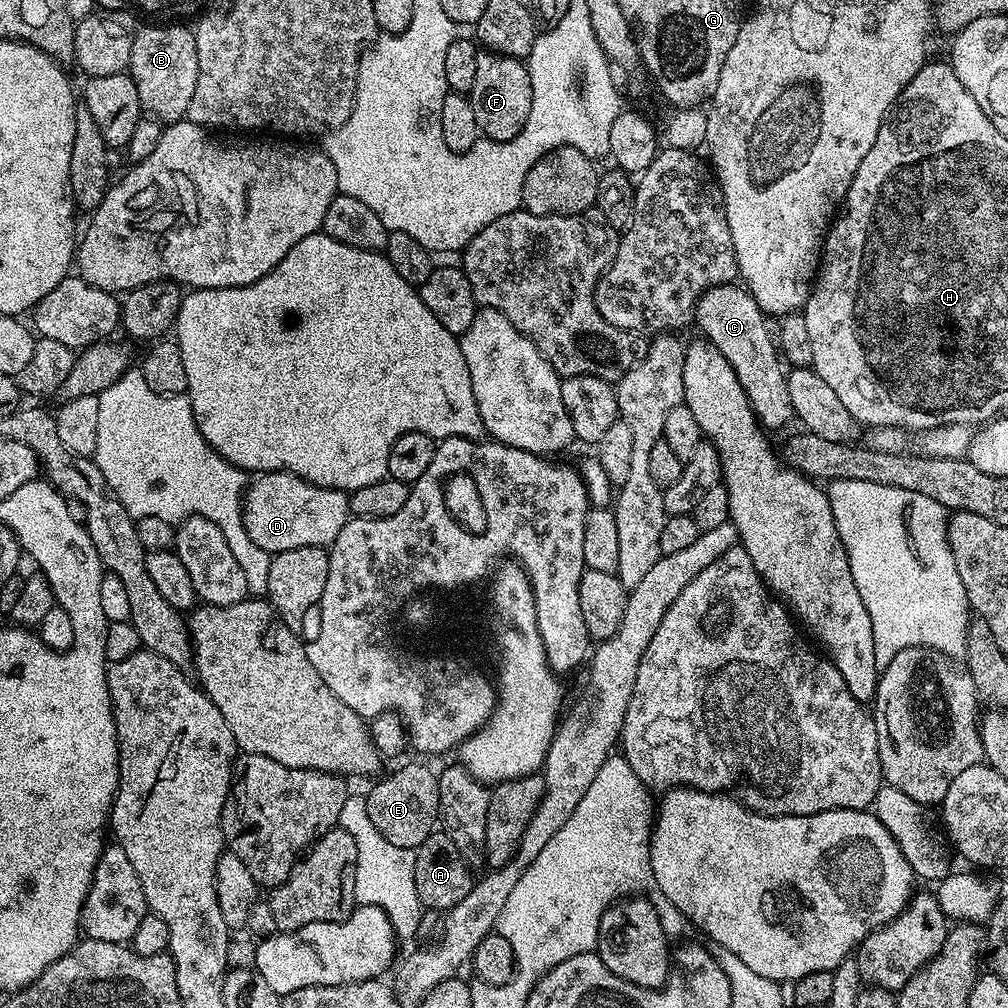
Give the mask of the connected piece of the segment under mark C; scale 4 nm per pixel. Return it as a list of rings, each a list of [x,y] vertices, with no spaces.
[[[739,283],[722,284],[718,288],[707,288],[696,304],[695,327],[700,327],[703,339],[715,346],[742,382],[746,398],[765,429],[784,428],[793,423],[794,413],[790,402],[790,390],[786,375],[786,364],[778,351],[774,332],[768,329],[769,317],[758,306],[758,302]]]

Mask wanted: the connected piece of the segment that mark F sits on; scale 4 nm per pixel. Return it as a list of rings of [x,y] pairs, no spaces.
[[[487,50],[477,51],[476,61],[478,66],[474,69],[474,86],[470,99],[474,106],[477,129],[490,140],[514,138],[522,130],[522,126],[526,126],[526,118],[530,118],[532,109],[528,65],[523,59]]]

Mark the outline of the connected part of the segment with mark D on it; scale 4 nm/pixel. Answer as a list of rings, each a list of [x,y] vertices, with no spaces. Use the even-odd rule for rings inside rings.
[[[265,472],[257,475],[249,483],[243,497],[246,534],[250,534],[254,546],[262,546],[262,550],[273,554],[282,550],[298,550],[298,546],[328,548],[334,542],[334,538],[338,538],[342,526],[346,526],[350,518],[349,493],[311,484],[301,476],[295,476],[293,472]]]

